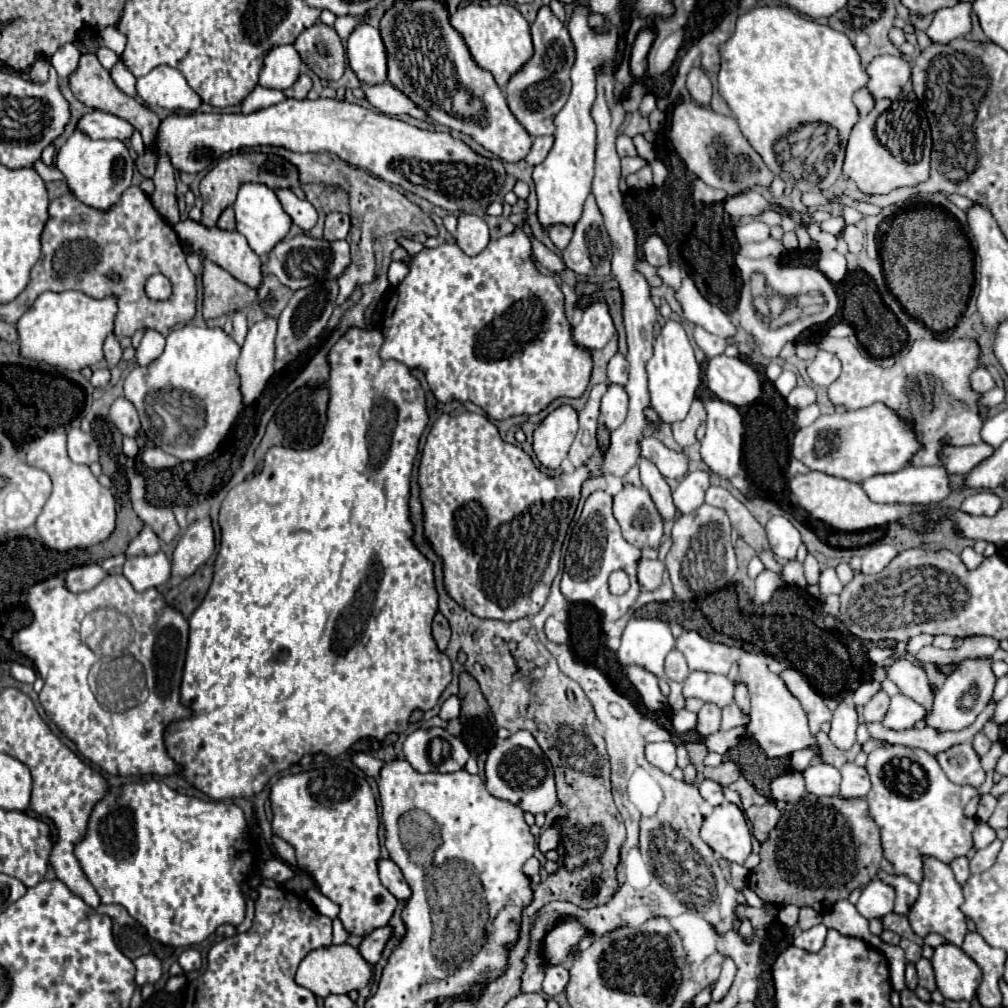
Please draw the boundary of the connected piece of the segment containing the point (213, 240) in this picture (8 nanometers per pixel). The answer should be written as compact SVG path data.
M180 220L178 224L172 224L174 232L178 234L178 238L184 242L184 252L186 254L200 254L204 258L208 258L210 262L218 264L220 268L224 268L226 272L230 272L234 278L238 278L240 282L248 284L250 288L258 288L262 282L262 274L260 274L260 258L258 254L248 246L246 238L240 232L228 232L228 230L220 230L220 228L206 228L196 220Z

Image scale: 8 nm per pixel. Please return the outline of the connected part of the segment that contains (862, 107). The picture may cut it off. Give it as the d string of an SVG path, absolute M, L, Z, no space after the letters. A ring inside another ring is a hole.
M860 88L856 94L854 94L854 104L856 108L860 110L860 114L868 114L872 108L874 108L874 96L870 96L870 90L868 88Z

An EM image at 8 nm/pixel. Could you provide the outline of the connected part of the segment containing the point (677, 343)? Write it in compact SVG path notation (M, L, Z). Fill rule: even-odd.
M668 320L654 342L654 354L646 364L650 404L666 424L674 424L686 418L696 390L700 386L700 364L694 358L692 344L678 320Z

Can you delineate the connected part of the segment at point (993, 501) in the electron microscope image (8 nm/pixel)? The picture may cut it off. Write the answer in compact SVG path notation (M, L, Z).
M976 492L962 502L960 510L966 514L974 514L974 516L994 516L994 512L998 512L998 508L1002 508L1002 498L998 494Z

